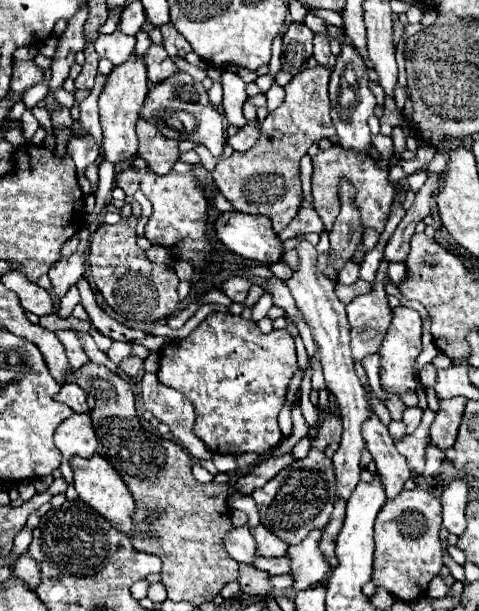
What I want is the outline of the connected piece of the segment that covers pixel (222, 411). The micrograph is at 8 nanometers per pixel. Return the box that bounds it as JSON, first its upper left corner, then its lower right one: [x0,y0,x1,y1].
[156,312,296,456]

